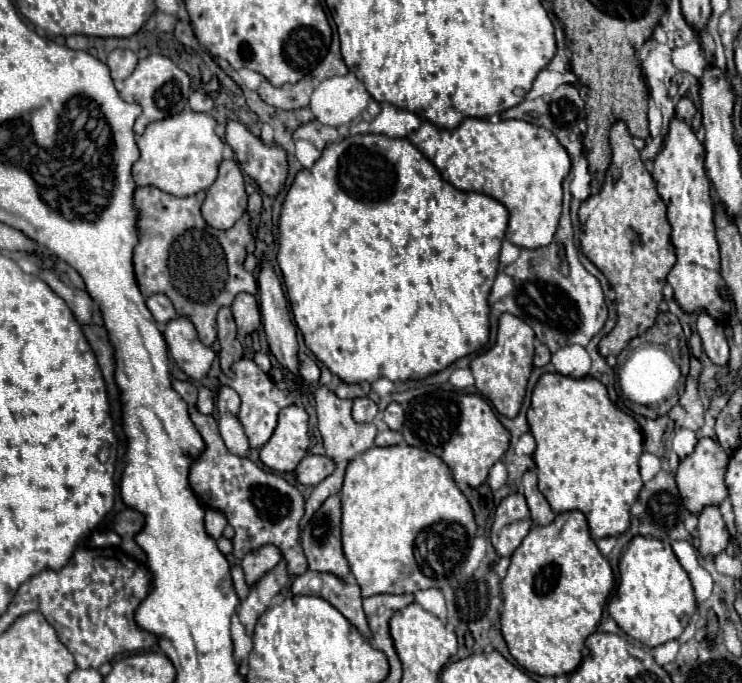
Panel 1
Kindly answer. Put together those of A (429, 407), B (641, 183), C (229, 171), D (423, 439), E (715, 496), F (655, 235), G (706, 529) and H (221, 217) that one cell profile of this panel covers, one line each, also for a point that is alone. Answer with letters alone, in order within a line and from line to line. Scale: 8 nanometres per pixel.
A D
B F
C H
E
G

